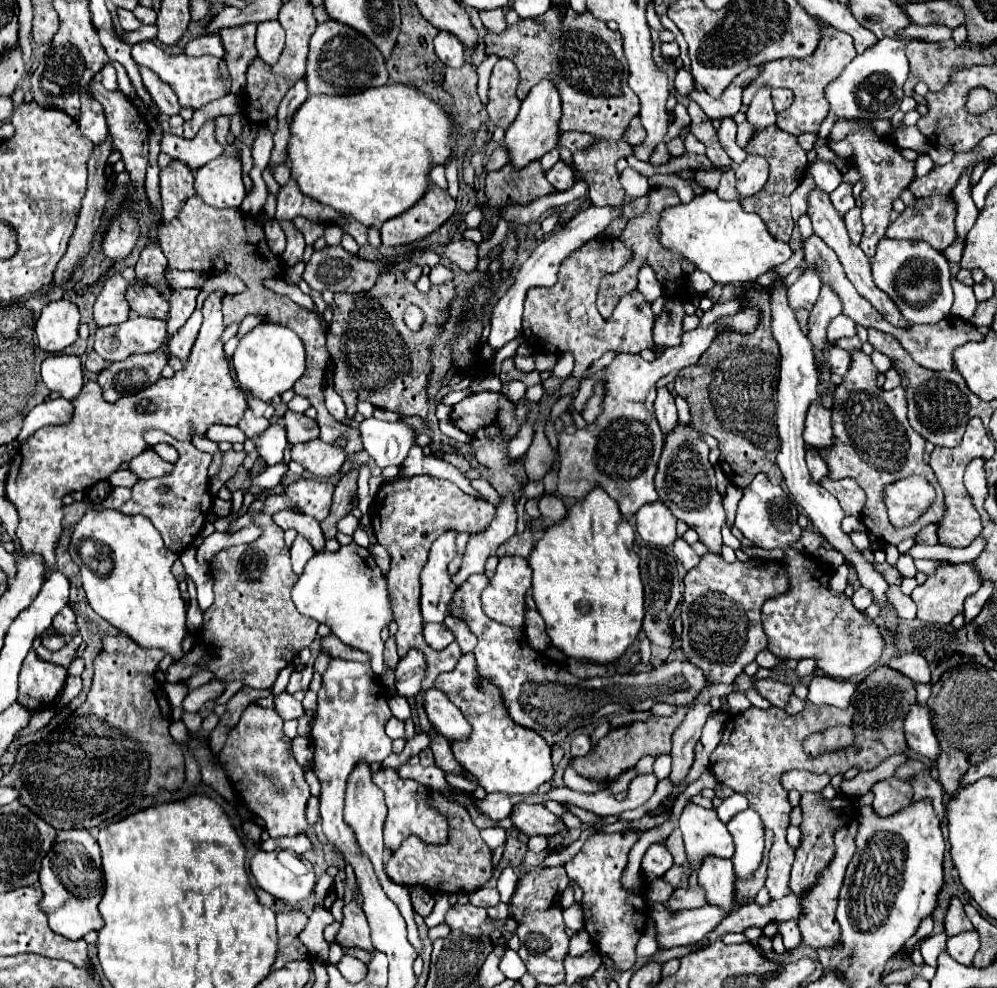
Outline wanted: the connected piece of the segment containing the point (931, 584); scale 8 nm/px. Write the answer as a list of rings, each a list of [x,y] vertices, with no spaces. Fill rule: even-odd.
[[[944,564],[936,570],[934,576],[928,576],[928,580],[922,586],[916,586],[910,594],[914,604],[918,606],[918,618],[932,626],[946,626],[952,622],[956,614],[964,610],[964,600],[974,594],[980,588],[980,578],[970,564]]]

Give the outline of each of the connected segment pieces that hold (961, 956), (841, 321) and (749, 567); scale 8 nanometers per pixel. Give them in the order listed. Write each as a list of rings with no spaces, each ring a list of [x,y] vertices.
[[[962,932],[958,936],[948,938],[948,954],[962,966],[972,966],[978,946],[980,946],[980,940],[976,932]]]
[[[840,314],[828,324],[828,342],[834,342],[834,340],[844,338],[844,336],[848,336],[848,338],[856,336],[856,324],[848,316]]]
[[[704,554],[696,568],[684,578],[684,598],[680,616],[684,622],[682,650],[686,658],[704,670],[704,674],[722,684],[732,684],[756,654],[768,650],[760,612],[768,596],[784,594],[790,588],[786,566],[780,560],[726,562],[722,556]]]

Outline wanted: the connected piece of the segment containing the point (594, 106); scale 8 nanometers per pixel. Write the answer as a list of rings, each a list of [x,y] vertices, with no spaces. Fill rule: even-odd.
[[[556,8],[546,12],[546,24],[542,18],[530,18],[512,24],[508,30],[520,30],[520,44],[504,40],[504,34],[486,34],[486,54],[512,60],[520,70],[518,96],[520,100],[536,86],[542,78],[554,80],[562,96],[562,120],[560,130],[588,132],[600,138],[590,150],[576,152],[572,156],[576,170],[588,184],[588,194],[594,206],[618,206],[624,204],[626,192],[622,190],[616,174],[618,158],[630,156],[630,144],[622,140],[630,120],[640,112],[640,100],[628,86],[628,62],[622,52],[622,38],[618,30],[610,30],[606,22],[592,14],[576,14],[572,10],[562,18]],[[584,44],[584,50],[580,50]],[[586,68],[586,78],[584,78]]]

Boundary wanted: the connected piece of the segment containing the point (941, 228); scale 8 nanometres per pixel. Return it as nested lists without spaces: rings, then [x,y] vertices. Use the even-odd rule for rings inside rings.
[[[954,198],[918,200],[916,206],[906,208],[898,220],[888,226],[886,236],[904,240],[924,240],[936,250],[946,250],[956,240],[956,202]]]

